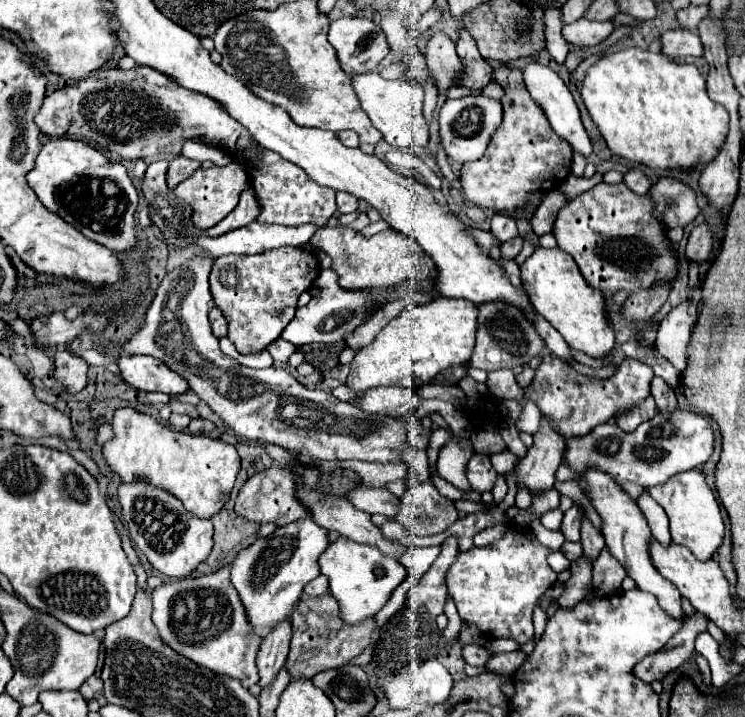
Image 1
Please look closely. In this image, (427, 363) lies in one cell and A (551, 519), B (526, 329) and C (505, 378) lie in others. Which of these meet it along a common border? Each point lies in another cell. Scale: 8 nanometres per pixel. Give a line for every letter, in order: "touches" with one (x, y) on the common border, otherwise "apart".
A: apart
B: touches (475, 334)
C: apart

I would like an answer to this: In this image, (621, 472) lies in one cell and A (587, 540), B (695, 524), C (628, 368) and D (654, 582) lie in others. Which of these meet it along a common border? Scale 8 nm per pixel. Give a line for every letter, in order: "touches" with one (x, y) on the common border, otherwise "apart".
A: apart
B: touches (673, 476)
C: touches (591, 430)
D: touches (604, 474)

